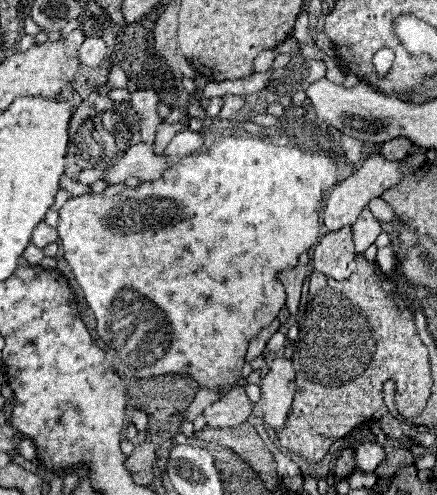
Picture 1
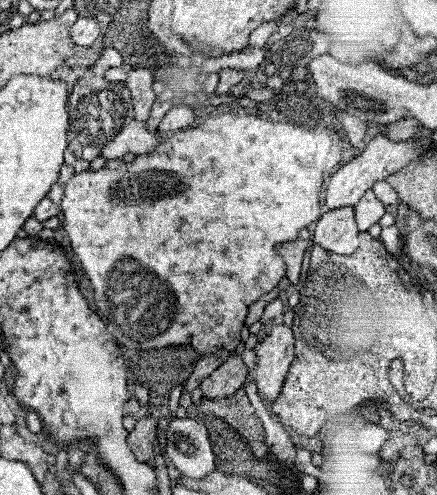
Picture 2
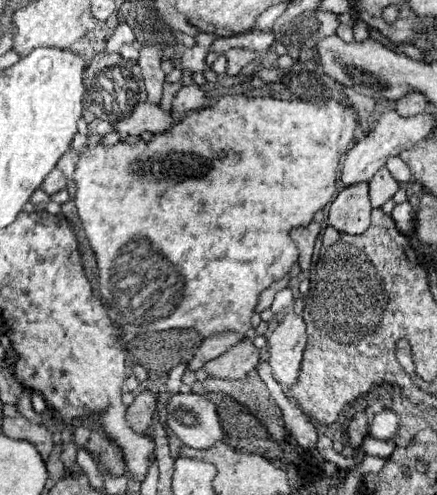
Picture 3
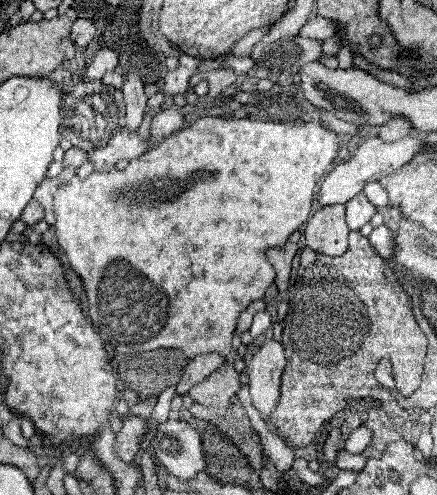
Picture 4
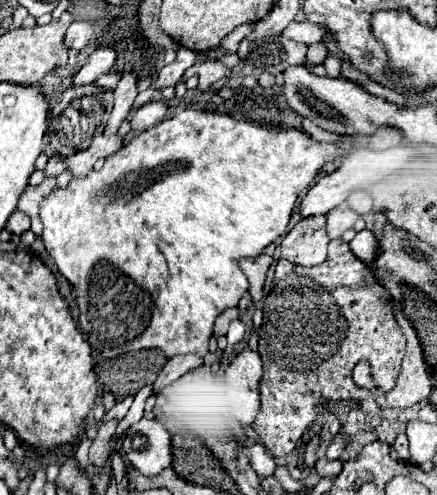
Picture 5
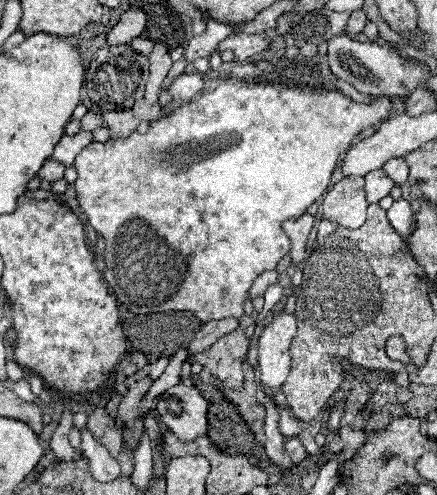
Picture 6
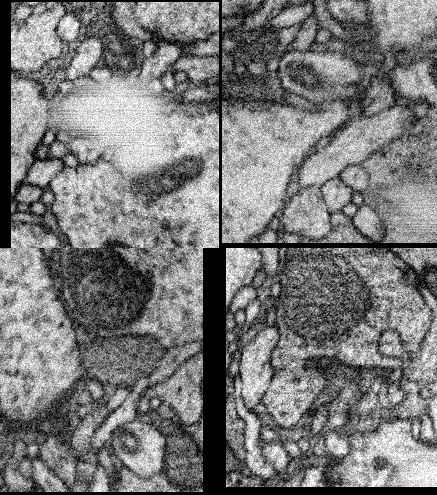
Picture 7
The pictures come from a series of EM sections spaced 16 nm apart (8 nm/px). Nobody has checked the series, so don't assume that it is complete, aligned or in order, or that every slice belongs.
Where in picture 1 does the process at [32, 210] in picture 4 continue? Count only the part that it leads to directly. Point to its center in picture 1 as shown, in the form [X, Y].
[44, 236]

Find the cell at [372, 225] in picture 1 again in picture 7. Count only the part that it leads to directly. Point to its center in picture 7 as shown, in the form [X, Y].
[335, 194]

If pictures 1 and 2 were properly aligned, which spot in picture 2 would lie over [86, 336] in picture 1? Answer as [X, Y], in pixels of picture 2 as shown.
[83, 305]

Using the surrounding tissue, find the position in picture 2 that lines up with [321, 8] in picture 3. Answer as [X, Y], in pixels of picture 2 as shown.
[315, 28]

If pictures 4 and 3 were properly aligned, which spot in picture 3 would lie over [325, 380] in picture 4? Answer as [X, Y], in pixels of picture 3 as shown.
[346, 359]

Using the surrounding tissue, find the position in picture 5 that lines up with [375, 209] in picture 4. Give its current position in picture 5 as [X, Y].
[358, 216]

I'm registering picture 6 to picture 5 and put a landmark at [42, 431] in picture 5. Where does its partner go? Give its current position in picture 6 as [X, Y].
[68, 378]

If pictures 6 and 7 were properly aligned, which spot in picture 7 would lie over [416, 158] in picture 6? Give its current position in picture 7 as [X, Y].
[373, 163]

